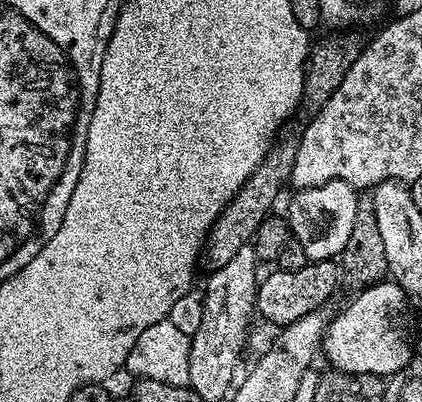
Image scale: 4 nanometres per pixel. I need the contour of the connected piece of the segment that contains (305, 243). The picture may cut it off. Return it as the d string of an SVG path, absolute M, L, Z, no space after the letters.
M334 180L316 188L304 188L294 195L285 216L290 223L290 235L301 244L308 261L338 257L345 250L345 242L349 242L349 234L353 234L353 222L361 207L361 200L355 197L356 189Z

